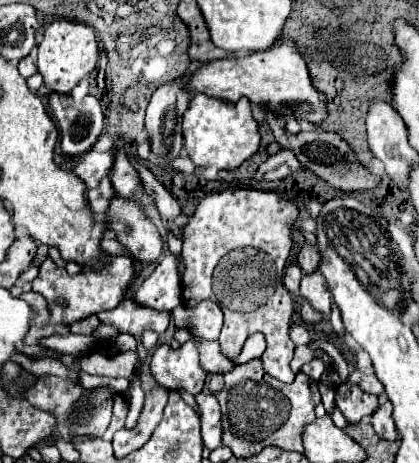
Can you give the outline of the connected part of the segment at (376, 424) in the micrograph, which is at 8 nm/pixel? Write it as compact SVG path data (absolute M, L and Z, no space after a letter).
M385 401L377 407L377 411L371 415L371 425L375 429L375 433L387 441L395 441L399 437L397 429L395 429L395 423L393 423L393 417L391 417L391 403Z

